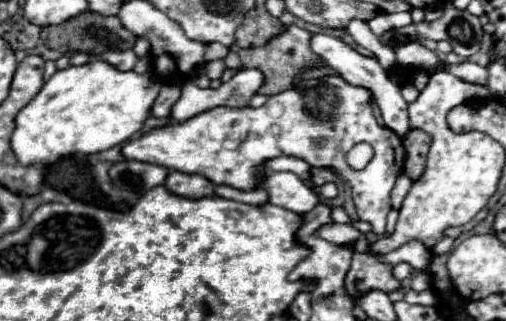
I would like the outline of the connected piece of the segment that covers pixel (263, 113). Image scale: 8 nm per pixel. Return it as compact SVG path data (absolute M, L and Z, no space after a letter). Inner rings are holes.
M324 76L324 80L306 80L298 86L288 88L286 92L274 94L264 106L260 108L226 108L218 106L208 112L202 112L182 124L166 124L160 126L148 134L142 134L128 144L124 144L122 154L128 160L140 160L140 162L150 162L158 164L170 170L180 170L184 174L204 174L214 184L224 184L232 186L238 190L254 190L264 184L266 166L264 162L280 158L280 156L298 156L310 162L316 168L332 170L334 174L340 174L352 188L352 200L356 204L358 218L362 222L368 222L372 226L374 234L384 234L386 230L386 216L392 208L390 204L390 190L396 182L396 178L402 174L402 166L406 160L406 150L402 146L402 140L396 132L386 130L376 122L374 110L372 110L372 96L366 88L362 86L352 86L340 76ZM358 142L368 142L374 148L374 158L372 162L356 172L346 164L346 154L348 150L358 144Z

